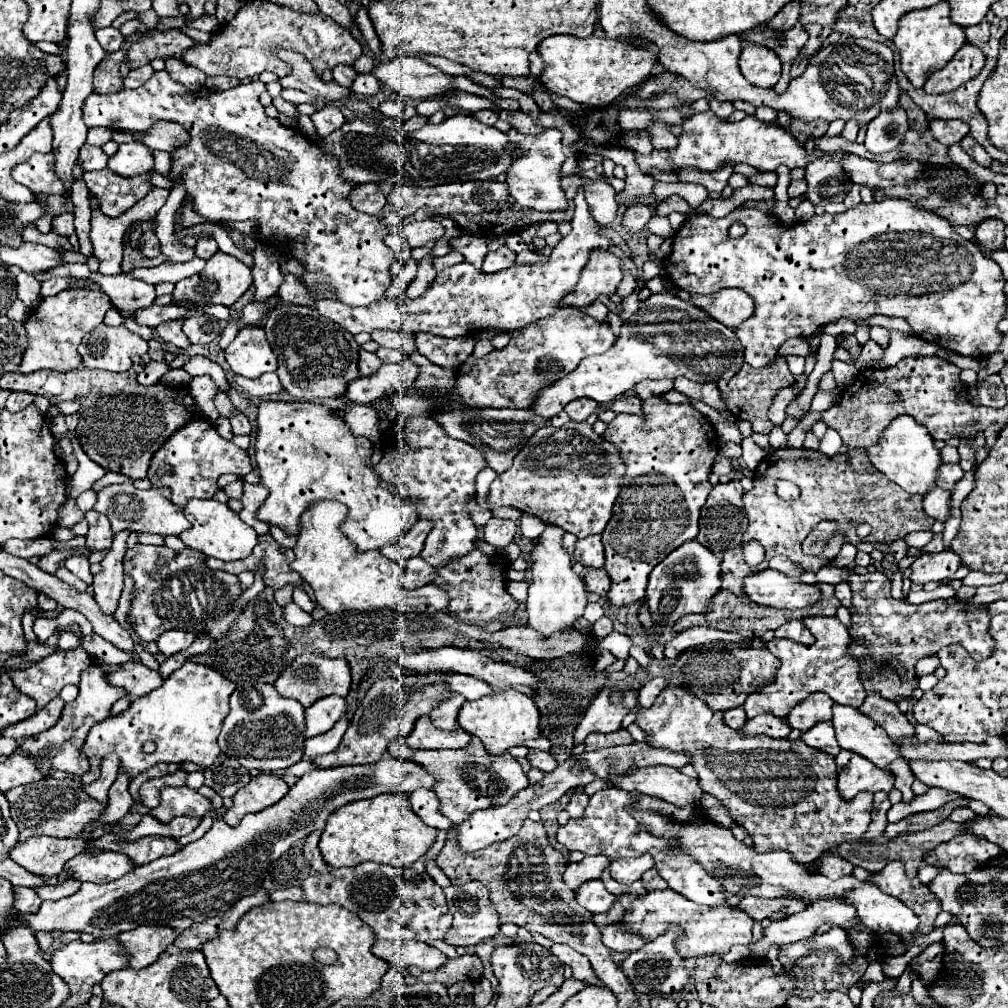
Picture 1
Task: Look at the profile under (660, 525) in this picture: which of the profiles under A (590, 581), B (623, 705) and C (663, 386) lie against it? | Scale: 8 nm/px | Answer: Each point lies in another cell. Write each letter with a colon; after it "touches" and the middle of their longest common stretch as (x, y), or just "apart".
A: touches (609, 578)
B: apart
C: touches (653, 397)

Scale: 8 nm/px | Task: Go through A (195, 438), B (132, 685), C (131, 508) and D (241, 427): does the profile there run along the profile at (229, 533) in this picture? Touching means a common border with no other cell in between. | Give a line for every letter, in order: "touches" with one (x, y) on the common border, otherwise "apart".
A: touches (197, 498)
B: apart
C: touches (187, 520)
D: apart

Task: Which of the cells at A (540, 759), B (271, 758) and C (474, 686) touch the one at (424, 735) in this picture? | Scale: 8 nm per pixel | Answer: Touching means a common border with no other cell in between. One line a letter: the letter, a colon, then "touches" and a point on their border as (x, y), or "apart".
A: apart
B: apart
C: apart

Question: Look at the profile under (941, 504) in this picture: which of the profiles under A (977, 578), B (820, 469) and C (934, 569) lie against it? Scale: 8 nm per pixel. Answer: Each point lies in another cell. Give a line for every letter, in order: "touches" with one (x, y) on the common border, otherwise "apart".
A: apart
B: touches (925, 511)
C: apart

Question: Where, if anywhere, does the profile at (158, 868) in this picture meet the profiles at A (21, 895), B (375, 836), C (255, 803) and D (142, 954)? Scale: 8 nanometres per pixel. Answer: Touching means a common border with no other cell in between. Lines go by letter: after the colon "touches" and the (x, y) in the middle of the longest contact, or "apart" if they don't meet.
A: touches (31, 913)
B: touches (361, 799)
C: touches (254, 812)
D: touches (148, 925)

